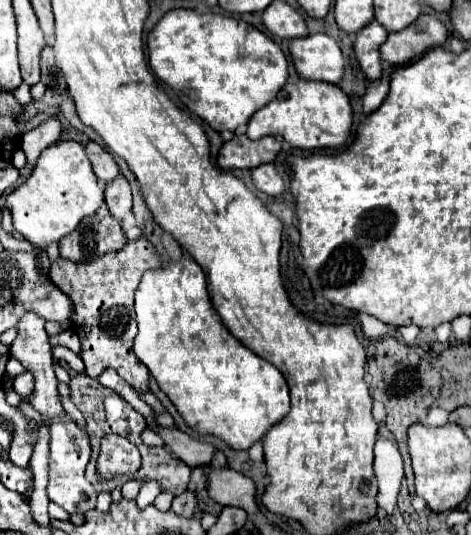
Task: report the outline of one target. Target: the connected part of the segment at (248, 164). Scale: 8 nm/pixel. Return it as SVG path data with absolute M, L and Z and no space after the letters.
M234 135L222 145L218 155L218 165L222 169L256 169L262 163L276 159L284 139L282 137L262 137L252 141L248 135Z

